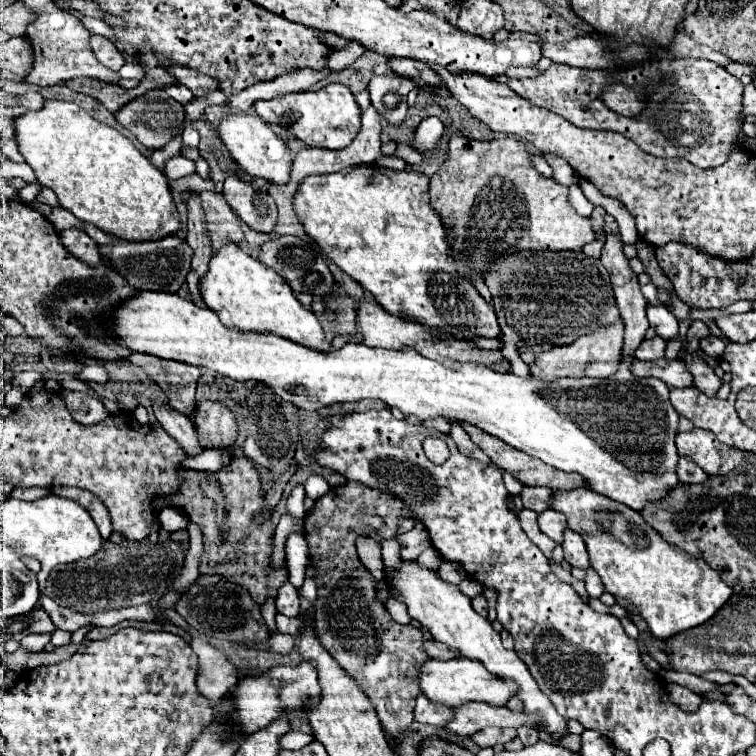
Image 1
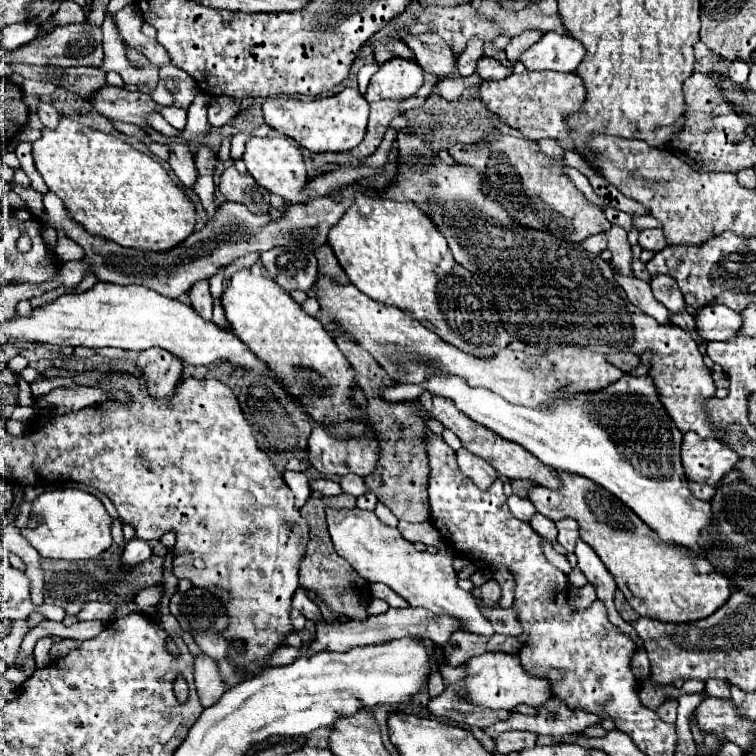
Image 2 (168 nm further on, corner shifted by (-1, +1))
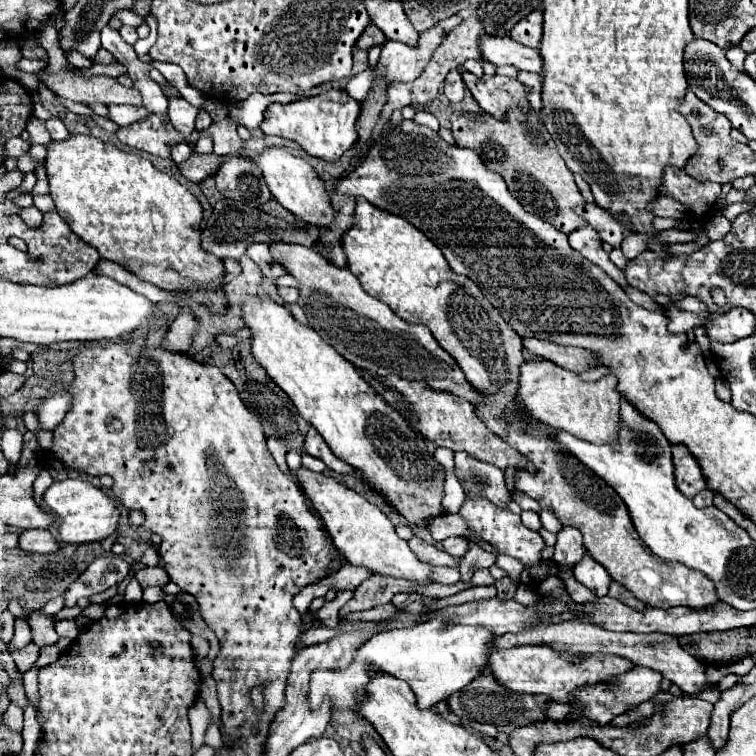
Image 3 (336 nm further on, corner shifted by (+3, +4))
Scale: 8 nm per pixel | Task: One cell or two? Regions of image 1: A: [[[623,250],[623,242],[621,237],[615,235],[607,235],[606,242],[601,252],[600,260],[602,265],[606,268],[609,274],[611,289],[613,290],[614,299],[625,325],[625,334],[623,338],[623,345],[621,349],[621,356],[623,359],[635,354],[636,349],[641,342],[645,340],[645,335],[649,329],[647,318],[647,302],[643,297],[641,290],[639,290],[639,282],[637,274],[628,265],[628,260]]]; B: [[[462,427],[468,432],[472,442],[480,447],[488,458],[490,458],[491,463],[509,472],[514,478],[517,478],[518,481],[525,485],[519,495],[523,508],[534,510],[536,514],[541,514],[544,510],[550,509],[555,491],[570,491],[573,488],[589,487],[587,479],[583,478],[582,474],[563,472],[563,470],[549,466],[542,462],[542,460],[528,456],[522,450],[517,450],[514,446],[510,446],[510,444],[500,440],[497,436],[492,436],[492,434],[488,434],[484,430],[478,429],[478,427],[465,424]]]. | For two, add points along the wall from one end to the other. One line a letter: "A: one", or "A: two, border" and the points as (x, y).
A: one
B: two, border (525, 486), (544, 486), (554, 491)

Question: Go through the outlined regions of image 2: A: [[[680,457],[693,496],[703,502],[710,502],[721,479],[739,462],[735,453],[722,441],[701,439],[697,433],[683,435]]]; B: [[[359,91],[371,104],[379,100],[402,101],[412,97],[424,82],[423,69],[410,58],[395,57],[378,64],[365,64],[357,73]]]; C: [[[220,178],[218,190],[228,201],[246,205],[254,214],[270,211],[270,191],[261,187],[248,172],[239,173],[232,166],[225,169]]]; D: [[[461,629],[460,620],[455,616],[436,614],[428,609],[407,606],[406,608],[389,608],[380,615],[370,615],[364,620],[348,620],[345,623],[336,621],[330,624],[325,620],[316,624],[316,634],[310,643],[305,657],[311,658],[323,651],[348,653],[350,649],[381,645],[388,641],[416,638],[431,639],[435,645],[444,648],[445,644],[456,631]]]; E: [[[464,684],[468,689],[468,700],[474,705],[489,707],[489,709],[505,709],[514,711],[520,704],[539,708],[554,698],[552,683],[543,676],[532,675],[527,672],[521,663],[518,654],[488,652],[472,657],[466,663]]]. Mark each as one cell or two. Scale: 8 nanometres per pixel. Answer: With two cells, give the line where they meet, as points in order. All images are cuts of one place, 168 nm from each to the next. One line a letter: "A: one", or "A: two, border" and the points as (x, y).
A: two, border (688, 481), (692, 480), (715, 486)
B: two, border (380, 64), (379, 68), (368, 80), (364, 94)
C: one
D: one
E: one

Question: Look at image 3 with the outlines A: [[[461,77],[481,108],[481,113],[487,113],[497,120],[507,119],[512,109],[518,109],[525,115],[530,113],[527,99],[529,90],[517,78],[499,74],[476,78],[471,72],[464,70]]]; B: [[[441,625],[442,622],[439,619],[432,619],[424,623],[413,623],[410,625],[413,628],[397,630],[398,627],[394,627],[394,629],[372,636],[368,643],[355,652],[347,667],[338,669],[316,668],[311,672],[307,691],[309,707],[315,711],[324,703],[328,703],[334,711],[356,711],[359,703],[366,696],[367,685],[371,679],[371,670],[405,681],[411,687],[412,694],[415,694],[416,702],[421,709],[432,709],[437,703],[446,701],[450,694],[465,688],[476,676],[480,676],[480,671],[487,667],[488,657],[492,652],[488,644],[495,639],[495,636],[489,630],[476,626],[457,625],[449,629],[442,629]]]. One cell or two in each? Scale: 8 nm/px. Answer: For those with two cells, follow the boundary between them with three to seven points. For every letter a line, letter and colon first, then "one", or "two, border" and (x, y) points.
A: one
B: one

